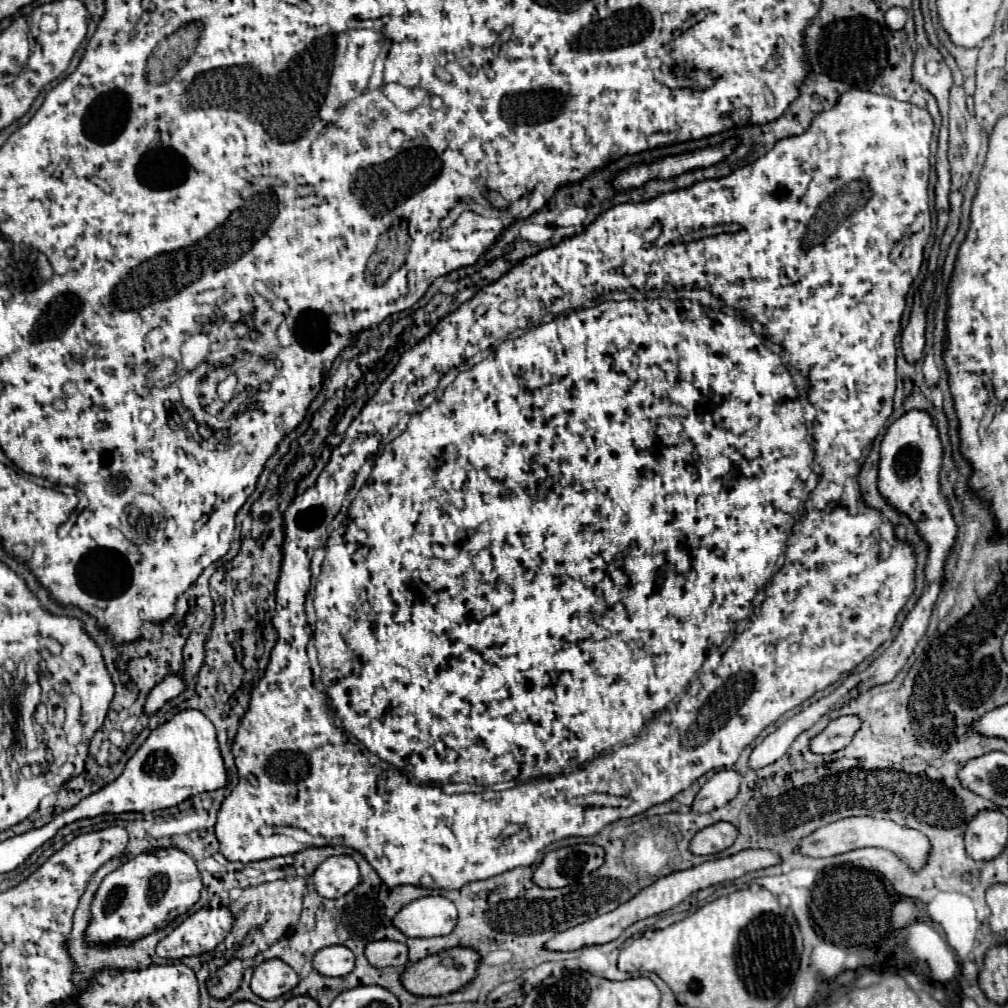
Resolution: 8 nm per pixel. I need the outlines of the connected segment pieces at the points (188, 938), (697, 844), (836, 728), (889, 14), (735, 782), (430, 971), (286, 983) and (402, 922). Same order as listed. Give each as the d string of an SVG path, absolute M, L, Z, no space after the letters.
M204 907L192 913L168 937L164 937L156 947L156 955L164 959L182 959L190 955L208 953L222 939L226 939L232 921L234 919L228 909L216 907L206 911Z
M720 821L714 823L710 827L704 827L702 831L698 831L692 841L690 841L690 851L694 855L716 855L720 851L724 851L726 847L730 847L736 839L738 831L732 823Z
M858 715L838 717L838 719L830 721L828 727L810 741L810 749L820 755L836 753L852 741L852 737L860 729L860 725L862 725L862 719Z
M892 7L884 13L884 21L886 21L886 27L892 29L892 31L898 31L904 27L906 23L906 13L900 9L900 7Z
M722 769L714 773L704 787L698 791L692 809L698 813L706 813L718 809L732 801L740 789L740 775L734 769Z
M452 947L452 949L444 949L436 955L424 957L422 961L406 967L406 971L402 973L402 983L404 987L420 997L436 997L436 995L450 995L458 989L462 989L466 983L470 983L476 975L480 963L480 953L472 947Z
M280 959L260 963L252 975L252 991L262 999L278 999L298 985L296 971Z
M422 897L394 917L394 925L408 937L444 937L454 931L458 921L456 907L446 897Z

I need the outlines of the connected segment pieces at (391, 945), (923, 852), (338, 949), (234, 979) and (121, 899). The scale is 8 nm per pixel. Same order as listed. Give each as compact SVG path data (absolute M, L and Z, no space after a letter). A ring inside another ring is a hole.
M372 941L366 947L368 961L382 969L382 967L404 967L408 963L408 947L398 941Z
M846 817L846 819L840 819L826 827L820 827L818 831L814 831L806 839L802 839L802 847L798 847L798 849L810 857L832 857L832 855L846 853L852 849L862 849L862 847L888 849L898 859L902 859L912 871L920 871L926 865L928 855L932 851L930 841L922 831L902 827L890 819L874 819L874 817Z
M344 945L324 947L314 955L314 969L326 977L346 977L354 969L354 953Z
M232 959L230 963L226 963L222 969L218 969L214 979L210 979L210 983L208 983L210 997L226 999L228 995L232 995L240 987L242 973L244 973L244 967L242 967L240 959Z
M168 847L140 853L102 879L90 905L92 919L84 931L84 939L88 945L128 945L142 939L192 909L200 897L200 889L198 867L184 851Z

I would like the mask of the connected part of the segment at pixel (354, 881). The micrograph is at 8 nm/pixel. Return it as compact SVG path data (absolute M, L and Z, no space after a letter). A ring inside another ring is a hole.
M328 857L312 873L316 891L326 899L338 899L360 883L360 871L352 857Z

